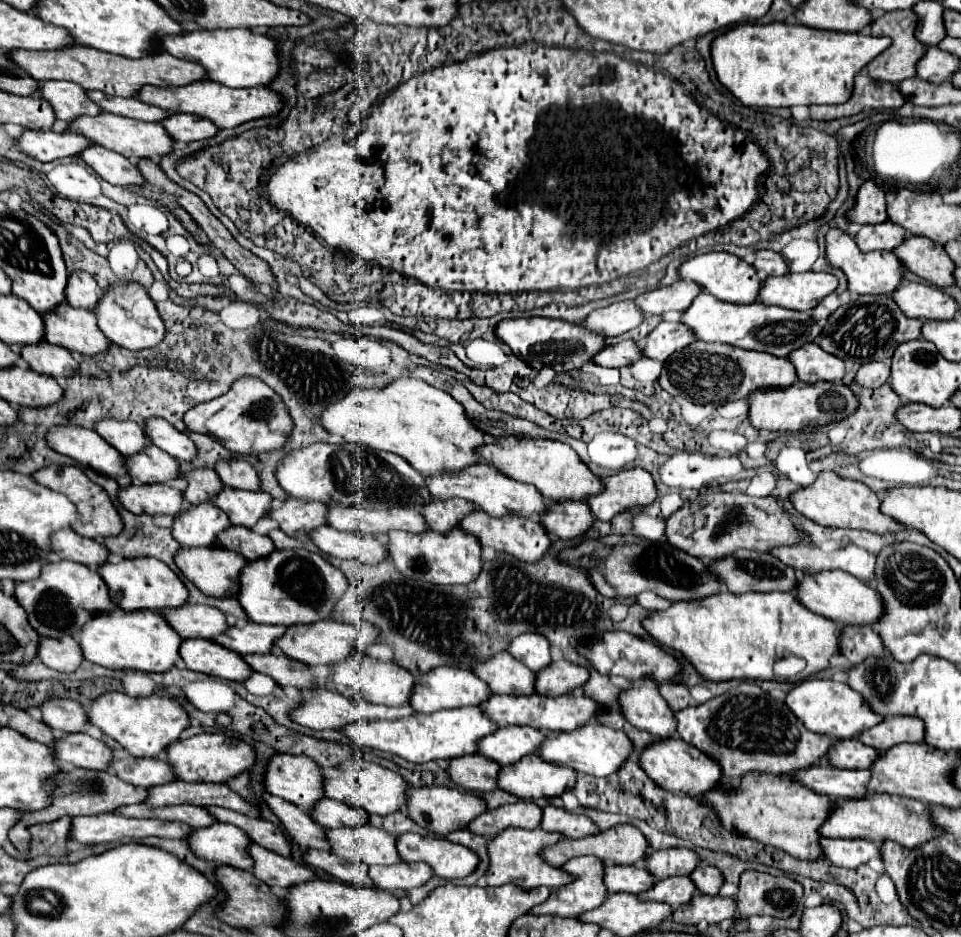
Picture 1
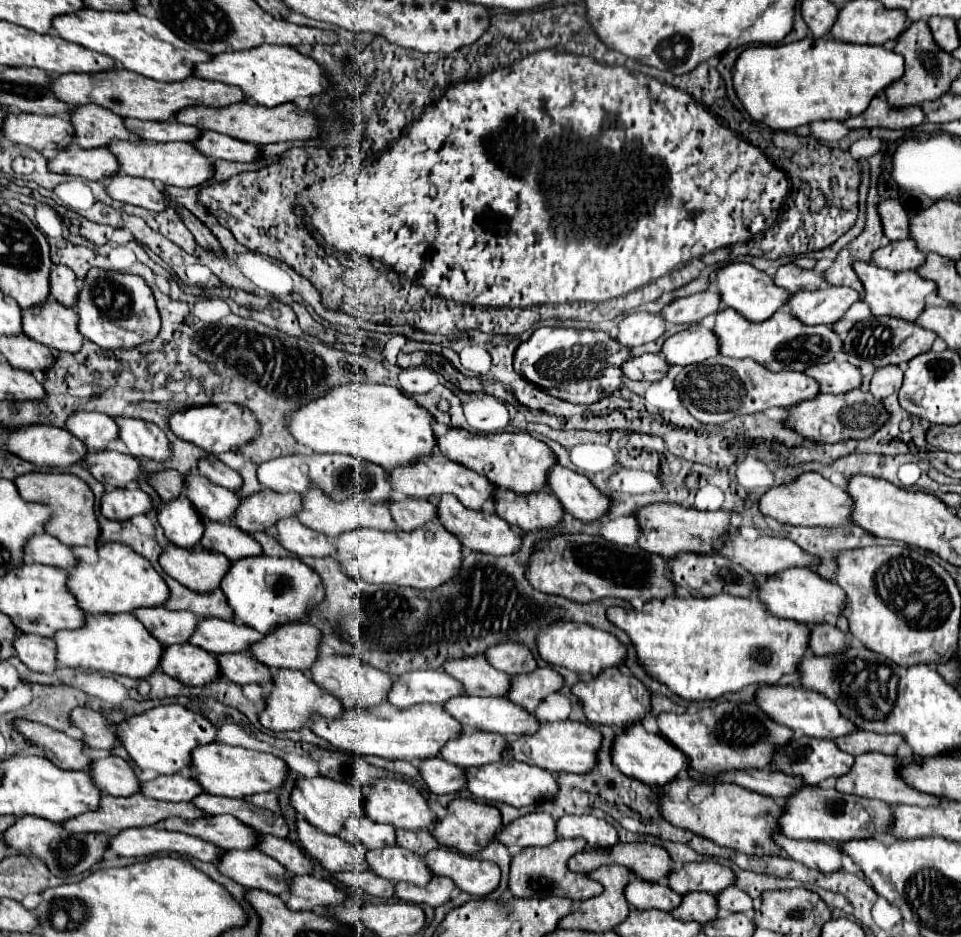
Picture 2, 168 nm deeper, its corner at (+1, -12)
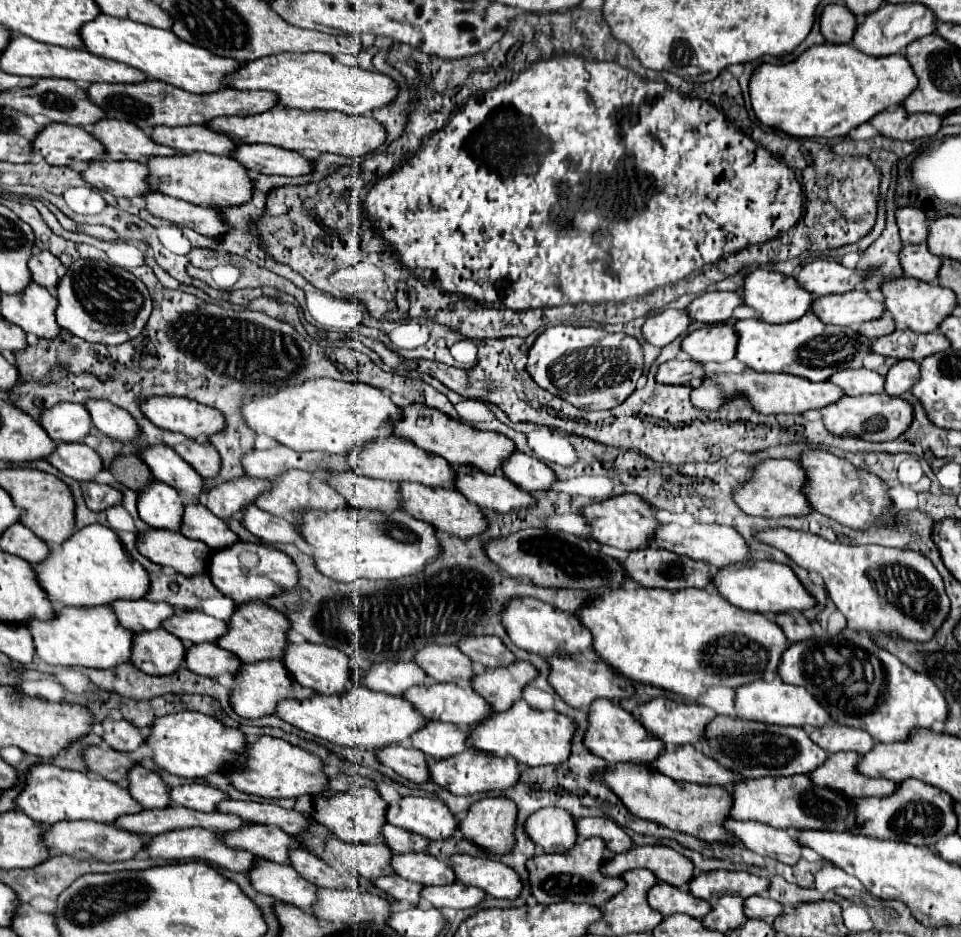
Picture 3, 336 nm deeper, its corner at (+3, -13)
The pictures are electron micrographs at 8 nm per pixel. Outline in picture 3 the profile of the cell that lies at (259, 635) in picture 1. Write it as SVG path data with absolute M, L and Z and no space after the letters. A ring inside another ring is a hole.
M192 610L184 616L174 616L168 622L164 622L164 630L178 636L186 644L214 644L228 632L228 624L200 610Z

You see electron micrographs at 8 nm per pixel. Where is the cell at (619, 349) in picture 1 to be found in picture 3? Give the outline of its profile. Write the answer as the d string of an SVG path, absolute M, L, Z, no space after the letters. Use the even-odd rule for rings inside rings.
M674 358L674 360L662 362L656 370L656 382L662 382L662 384L684 384L696 376L700 376L698 364L688 358L682 358L682 360Z

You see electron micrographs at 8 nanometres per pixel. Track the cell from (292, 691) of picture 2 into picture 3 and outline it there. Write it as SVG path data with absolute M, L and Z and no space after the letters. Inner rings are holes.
M254 662L242 664L240 676L236 676L236 688L232 688L230 704L242 718L262 718L276 712L276 704L282 700L306 700L312 698L316 692L300 686L292 674L286 670L284 662Z

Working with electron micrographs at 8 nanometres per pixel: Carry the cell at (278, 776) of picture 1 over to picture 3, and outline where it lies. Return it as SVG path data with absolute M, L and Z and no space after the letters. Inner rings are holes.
M356 788L352 792L330 792L324 790L320 796L314 796L312 800L314 812L312 818L326 826L336 838L344 842L362 842L362 844L376 844L380 842L380 826L386 824L384 808L388 806L374 788Z

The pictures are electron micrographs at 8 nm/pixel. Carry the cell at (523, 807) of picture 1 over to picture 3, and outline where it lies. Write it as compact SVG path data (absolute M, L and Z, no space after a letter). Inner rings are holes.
M560 808L536 810L526 822L524 832L544 852L568 850L576 842L576 830L572 830L574 818Z

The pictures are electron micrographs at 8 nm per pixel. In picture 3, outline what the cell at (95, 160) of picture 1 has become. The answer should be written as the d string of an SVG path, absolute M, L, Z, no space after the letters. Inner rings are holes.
M148 192L142 196L146 202L146 210L162 220L168 220L178 226L188 226L204 236L218 236L226 232L224 220L212 210L204 206L196 206L162 192Z

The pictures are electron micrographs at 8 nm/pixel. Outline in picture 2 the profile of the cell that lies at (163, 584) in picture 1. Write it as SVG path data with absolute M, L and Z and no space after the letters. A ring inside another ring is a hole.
M104 543L96 547L98 561L84 563L82 559L76 561L72 571L68 573L68 587L72 589L74 599L86 613L130 613L138 607L158 607L168 597L168 585L164 579L154 571L150 561L142 555L134 553L128 545L122 543Z

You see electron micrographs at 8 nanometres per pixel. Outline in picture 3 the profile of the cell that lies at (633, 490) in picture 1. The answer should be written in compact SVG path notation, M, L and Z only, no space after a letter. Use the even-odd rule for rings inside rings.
M514 454L502 468L504 476L508 476L512 482L516 482L520 488L532 492L532 494L542 494L554 488L558 482L556 472L546 466L542 460L528 456L528 454Z

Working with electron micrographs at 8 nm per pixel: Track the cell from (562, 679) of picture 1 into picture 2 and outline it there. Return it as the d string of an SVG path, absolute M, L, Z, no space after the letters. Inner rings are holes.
M536 667L530 673L520 673L510 677L510 691L508 697L514 705L522 707L528 713L534 713L538 703L548 697L550 693L562 687L562 677L552 667Z

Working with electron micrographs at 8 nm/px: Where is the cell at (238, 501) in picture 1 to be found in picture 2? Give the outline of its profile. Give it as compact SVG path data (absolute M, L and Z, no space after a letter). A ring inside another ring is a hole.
M186 473L186 497L192 501L194 509L204 517L218 523L228 521L236 507L240 505L240 497L236 497L232 491L214 485L200 473Z

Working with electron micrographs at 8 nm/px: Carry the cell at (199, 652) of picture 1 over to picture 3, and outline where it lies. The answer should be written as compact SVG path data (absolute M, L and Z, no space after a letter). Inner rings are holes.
M154 630L154 632L146 632L146 634L136 634L136 642L132 642L132 664L152 676L170 676L176 674L180 670L180 666L184 664L186 658L186 646L180 642L180 638L168 634L166 630Z

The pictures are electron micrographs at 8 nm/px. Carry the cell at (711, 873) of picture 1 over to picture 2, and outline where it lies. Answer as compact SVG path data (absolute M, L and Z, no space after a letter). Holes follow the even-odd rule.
M728 887L722 893L716 895L718 897L718 905L720 905L720 915L728 915L728 913L742 913L752 909L752 897L748 893L744 893L742 889Z

